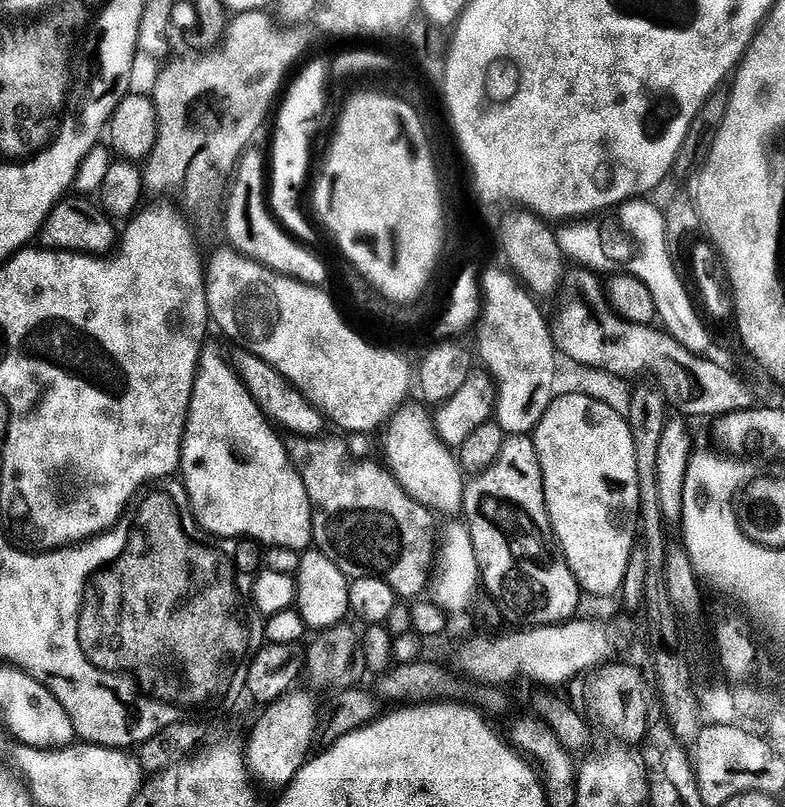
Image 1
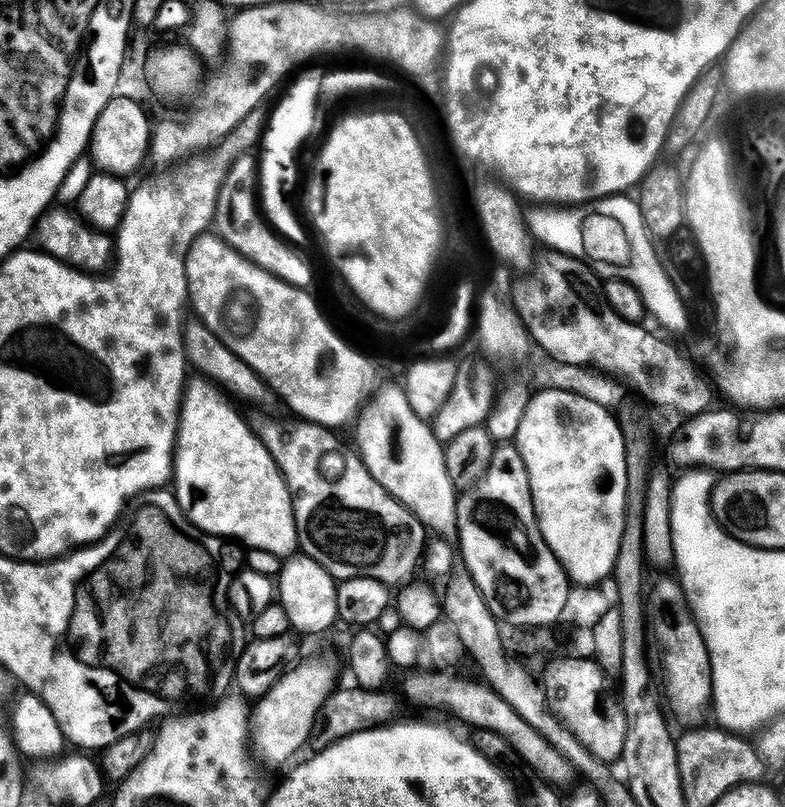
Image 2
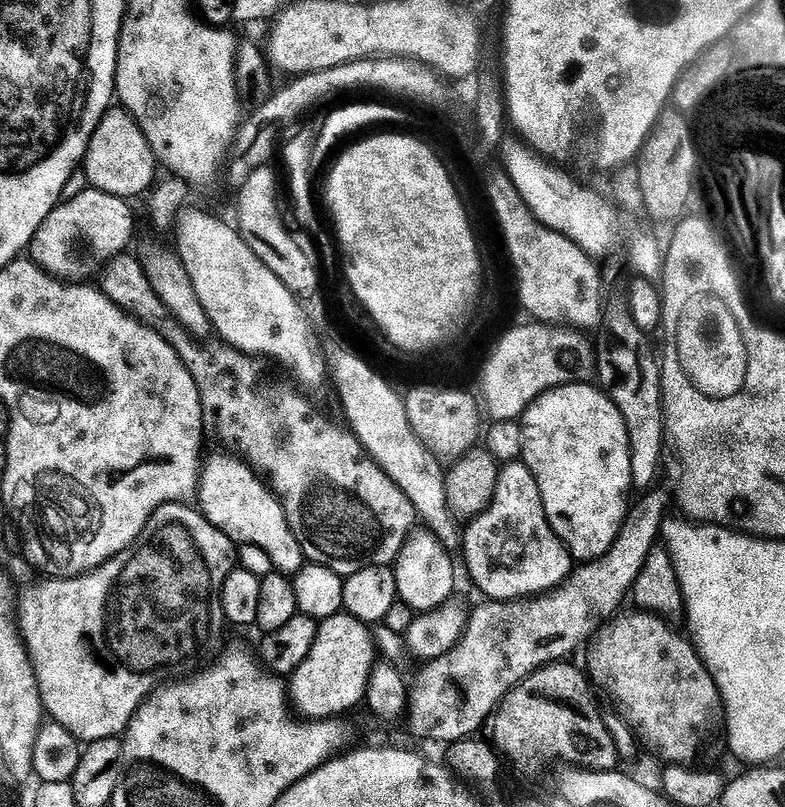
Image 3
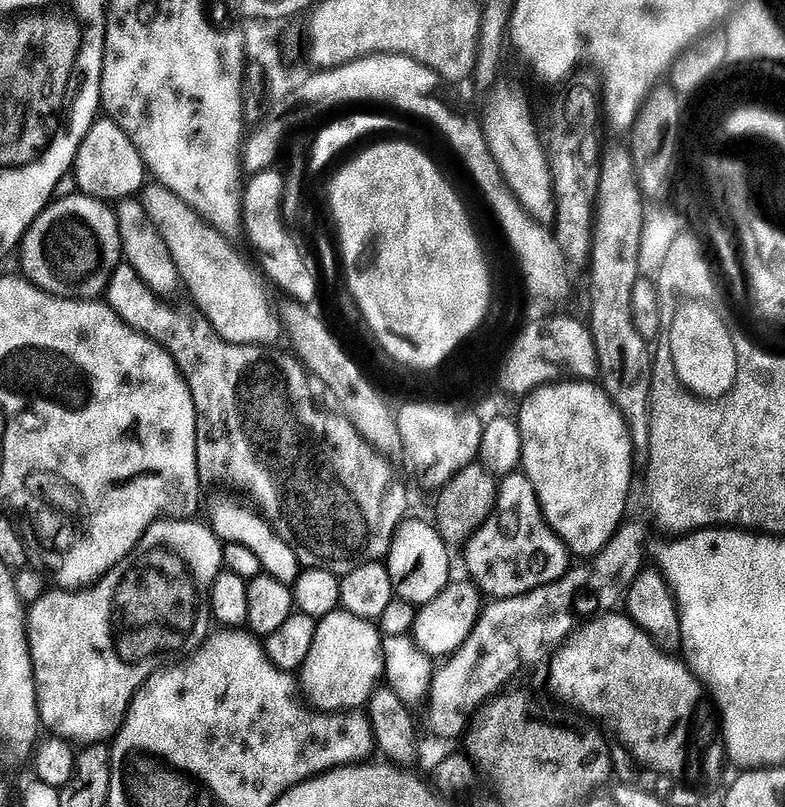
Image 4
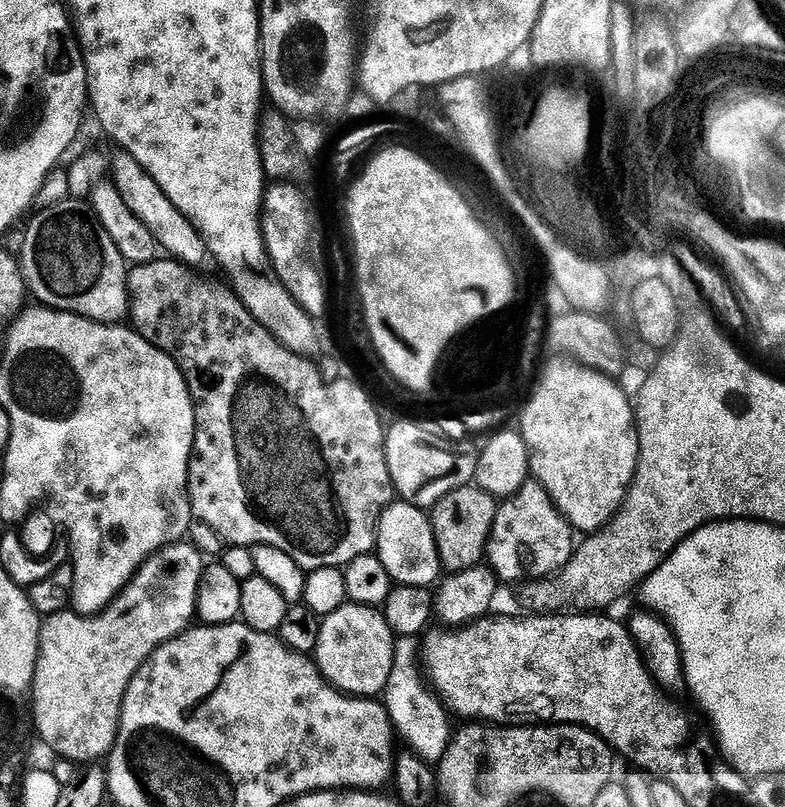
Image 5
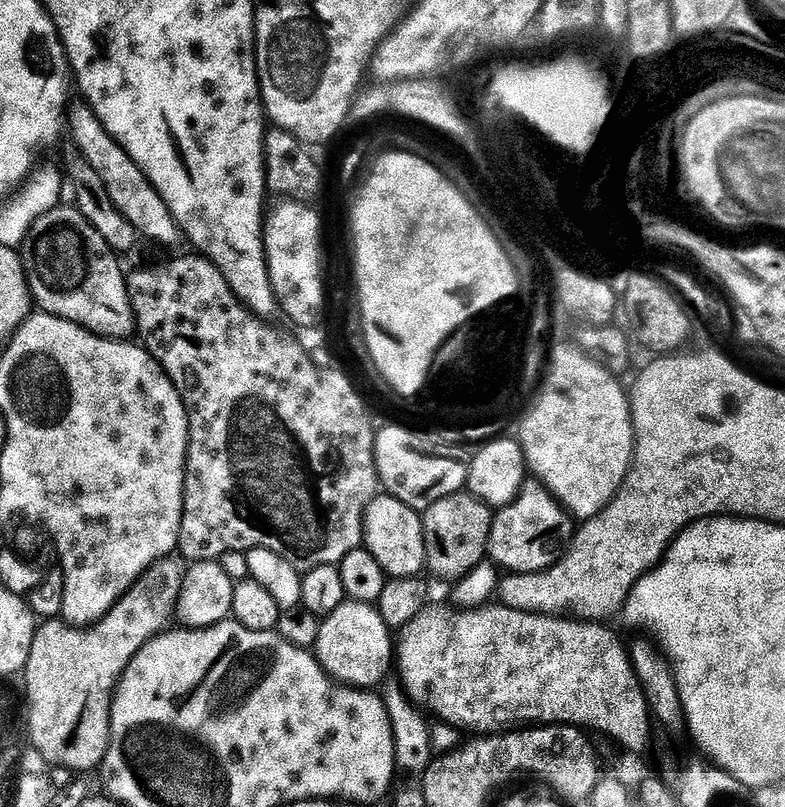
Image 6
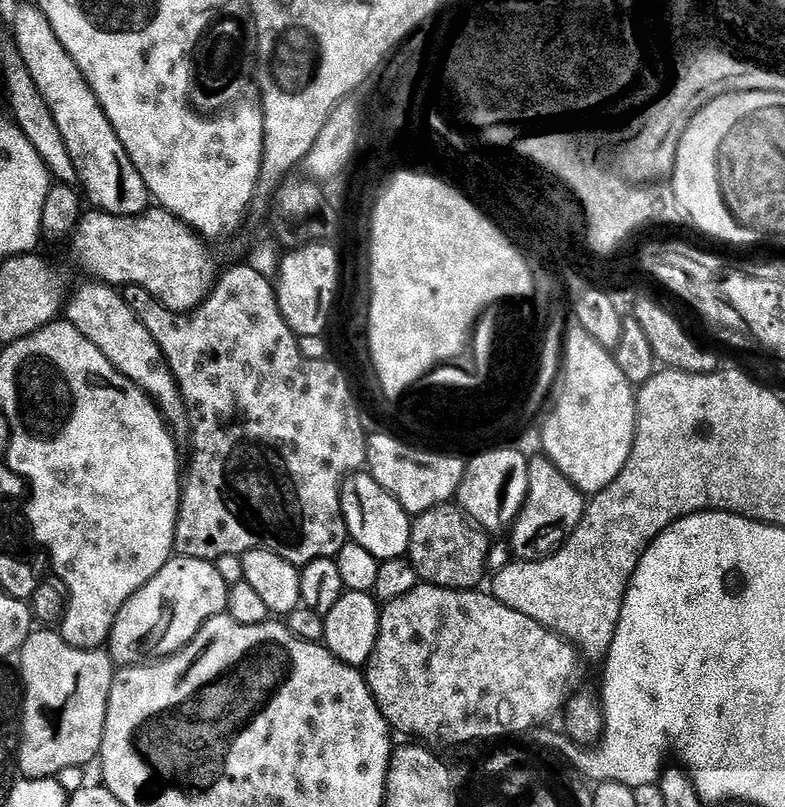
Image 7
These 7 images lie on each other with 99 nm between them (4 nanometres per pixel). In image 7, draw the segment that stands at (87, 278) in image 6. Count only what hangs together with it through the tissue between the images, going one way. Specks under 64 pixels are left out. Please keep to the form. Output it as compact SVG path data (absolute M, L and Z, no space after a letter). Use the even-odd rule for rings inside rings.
M88 282L76 293L71 293L66 304L67 323L73 324L120 373L130 378L143 392L152 397L161 409L181 407L184 404L184 396L180 393L180 386L176 383L176 376L172 368L164 360L162 350L158 342L146 330L146 326L130 310L123 295L113 285L99 282Z

